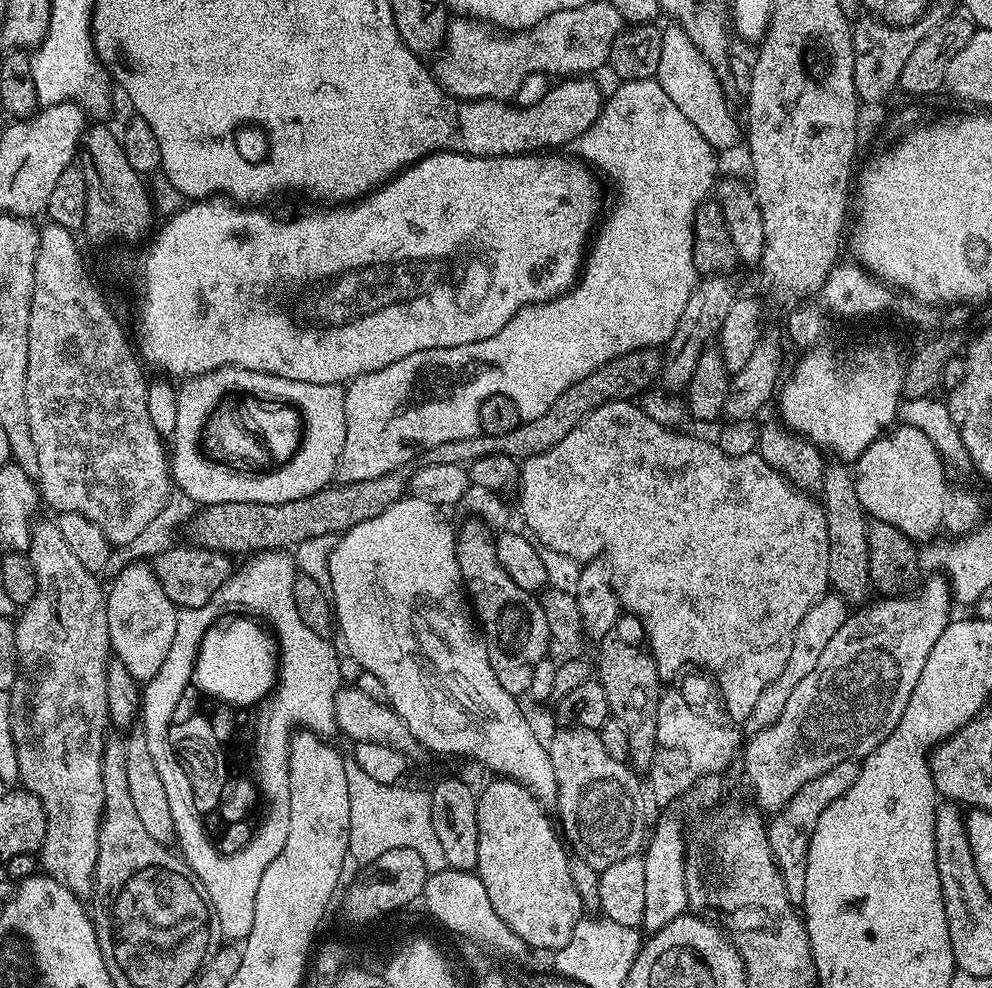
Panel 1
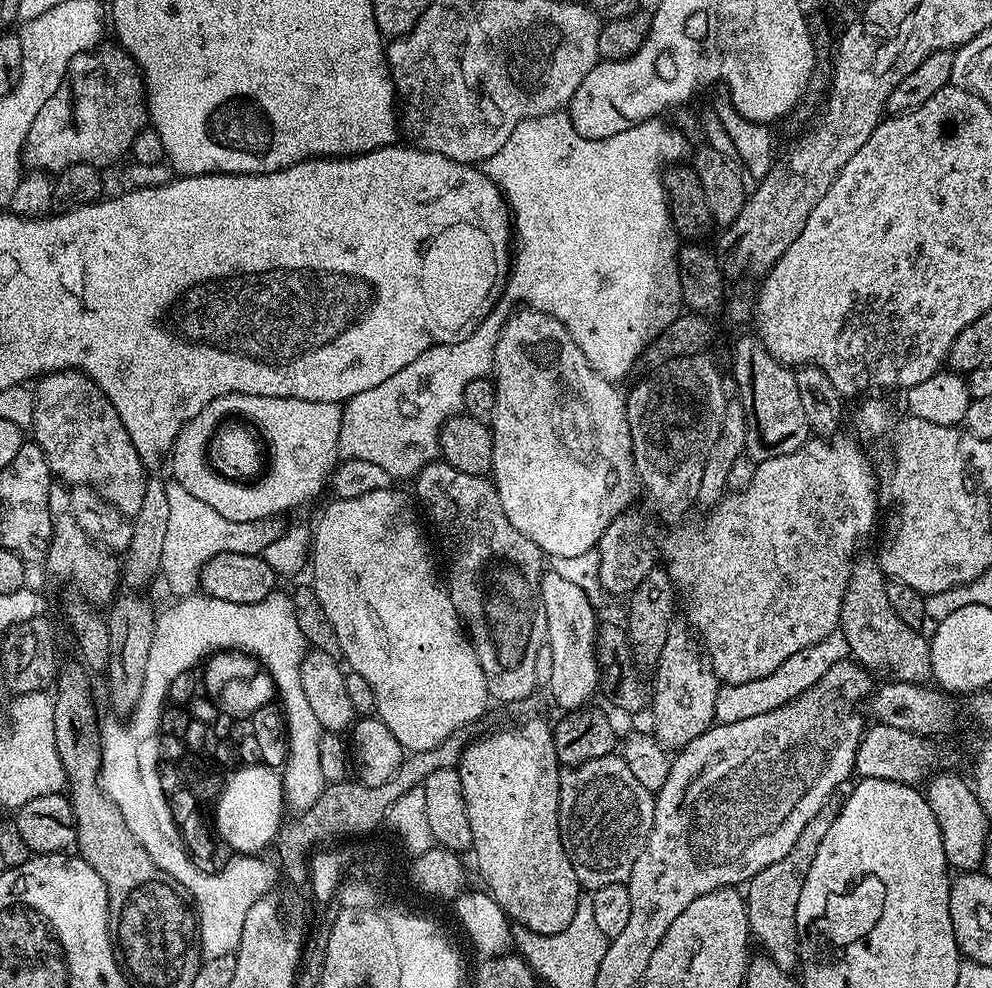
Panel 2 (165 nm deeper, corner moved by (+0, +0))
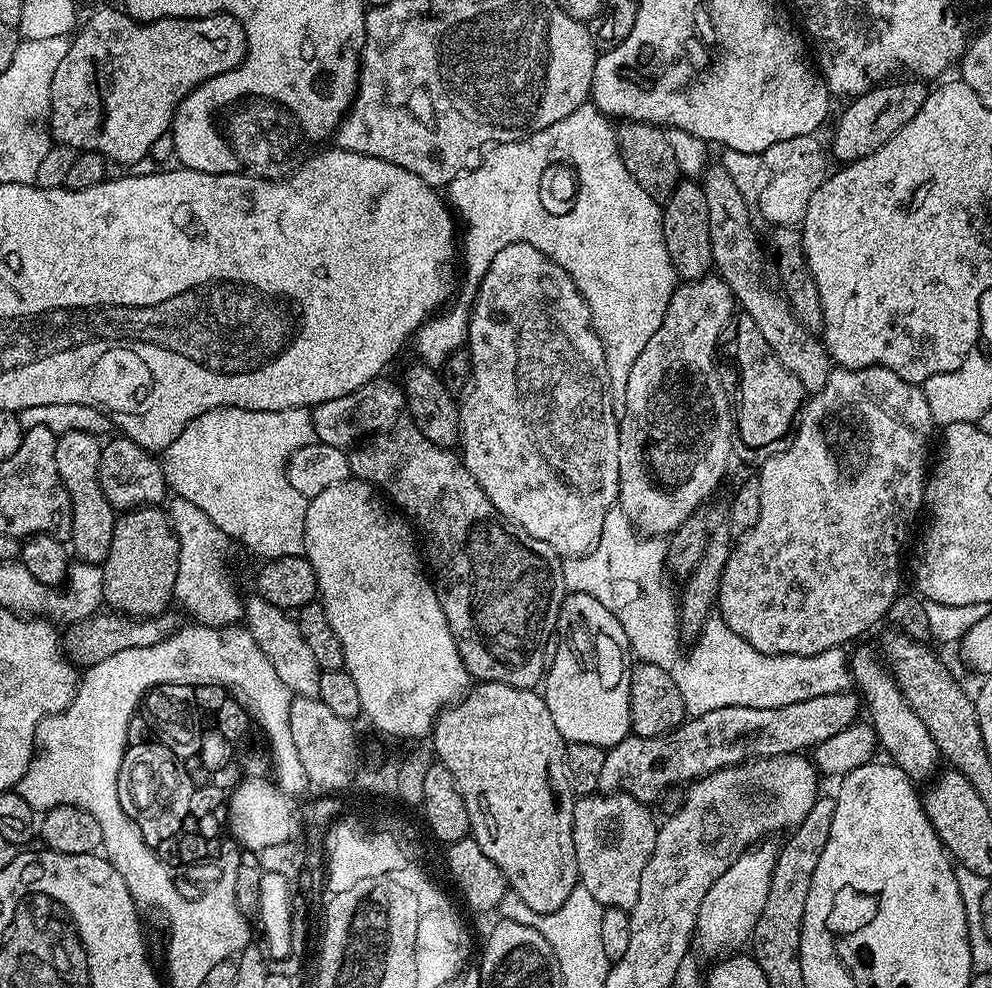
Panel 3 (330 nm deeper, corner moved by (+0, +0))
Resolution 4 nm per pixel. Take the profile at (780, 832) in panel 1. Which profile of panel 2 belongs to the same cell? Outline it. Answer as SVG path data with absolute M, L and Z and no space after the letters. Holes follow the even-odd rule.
M851 779L839 784L830 794L826 806L806 822L806 830L798 834L798 842L794 842L794 850L786 854L786 858L774 862L774 866L766 866L754 874L754 878L746 885L746 903L748 906L748 927L751 935L761 944L763 951L771 956L782 968L795 969L798 964L798 898L802 894L802 882L806 882L806 874L810 874L810 866L814 866L814 858L818 854L818 846L822 846L822 838L834 826L834 818L842 810L842 806L850 798L854 784Z

